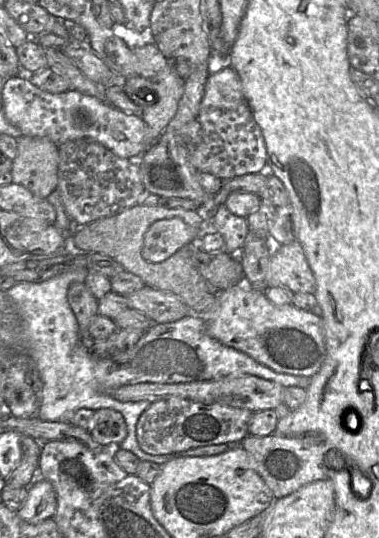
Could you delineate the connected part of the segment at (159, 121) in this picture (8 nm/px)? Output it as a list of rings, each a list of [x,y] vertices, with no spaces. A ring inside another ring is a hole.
[[[171,63],[168,67],[153,77],[131,76],[123,79],[123,87],[129,98],[141,107],[140,117],[150,133],[152,145],[164,131],[177,111],[182,97],[185,80],[176,72]],[[143,89],[149,89],[157,94],[157,102],[152,106],[141,96]]]

